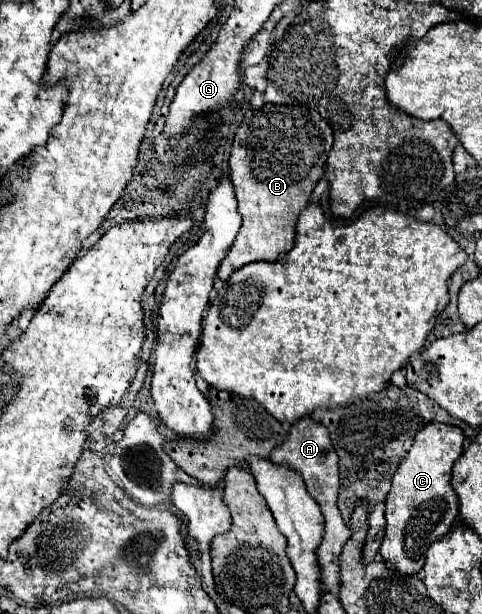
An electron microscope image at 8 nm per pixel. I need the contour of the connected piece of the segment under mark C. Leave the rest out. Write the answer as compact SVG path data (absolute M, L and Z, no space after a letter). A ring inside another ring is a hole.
M427 423L417 431L413 447L407 451L391 481L391 491L385 501L387 527L381 543L381 557L387 563L393 563L395 571L401 575L419 573L425 563L429 543L449 533L451 525L459 517L459 499L451 487L451 475L455 461L463 453L463 441L465 437L459 427Z

